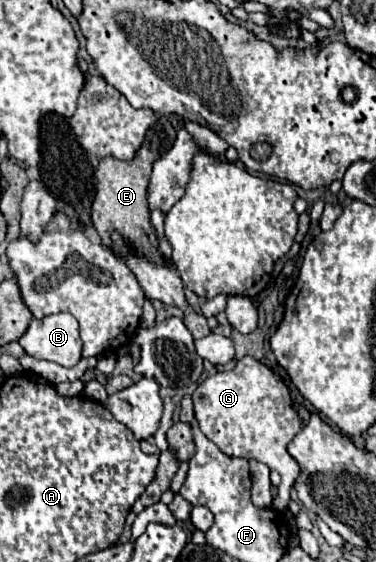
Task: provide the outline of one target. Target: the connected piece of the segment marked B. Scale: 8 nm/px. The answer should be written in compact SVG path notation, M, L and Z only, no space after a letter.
M67 312L33 318L27 332L19 338L19 344L29 356L57 362L65 368L71 368L81 360L79 322Z

